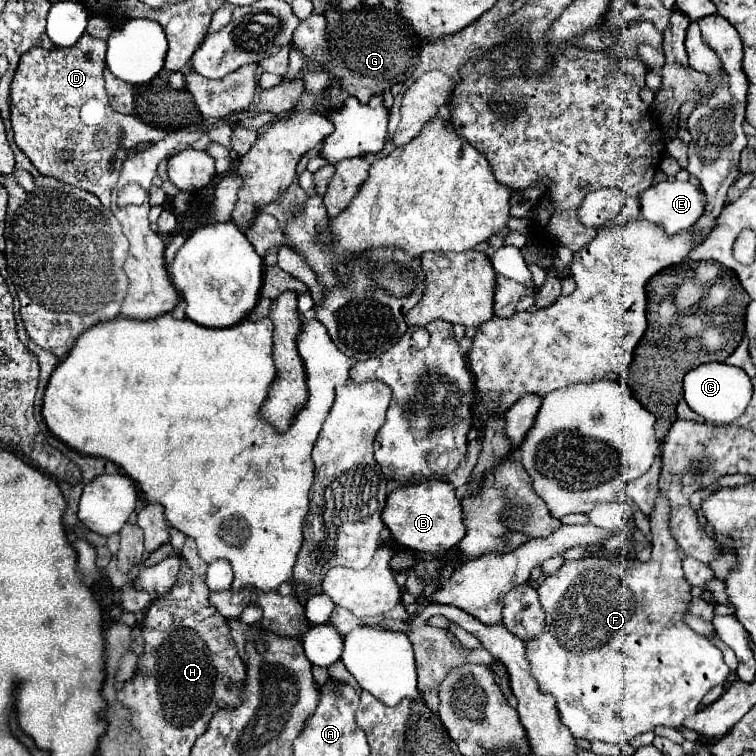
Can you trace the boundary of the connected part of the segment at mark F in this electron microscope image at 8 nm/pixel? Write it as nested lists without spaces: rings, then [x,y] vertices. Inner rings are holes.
[[[662,495],[656,499],[650,529],[650,561],[606,561],[608,557],[566,561],[538,587],[546,629],[526,643],[526,651],[540,691],[554,697],[560,721],[576,739],[620,743],[658,725],[680,727],[686,717],[698,711],[702,697],[730,675],[722,651],[708,637],[698,635],[684,623],[692,585],[682,573],[678,543],[668,531],[668,503]]]

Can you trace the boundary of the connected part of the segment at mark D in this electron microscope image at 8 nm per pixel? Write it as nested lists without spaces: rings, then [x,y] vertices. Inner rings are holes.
[[[84,45],[30,49],[22,55],[10,85],[10,121],[16,145],[48,177],[96,193],[110,207],[110,191],[120,175],[120,155],[138,143],[156,143],[168,131],[144,125],[132,115],[116,113],[104,89],[106,51],[84,51]]]

